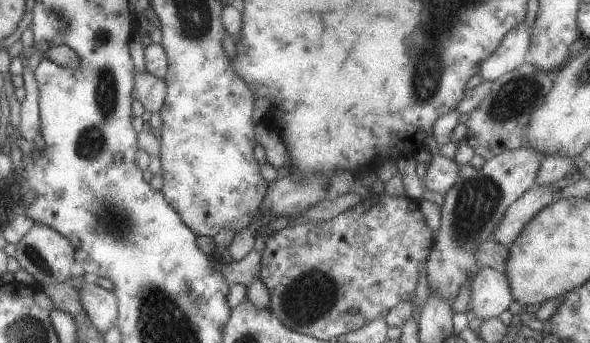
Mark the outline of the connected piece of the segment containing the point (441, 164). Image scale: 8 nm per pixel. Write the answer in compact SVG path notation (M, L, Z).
M434 153L426 173L421 177L421 187L429 192L445 194L454 185L459 171L459 164L454 160Z

